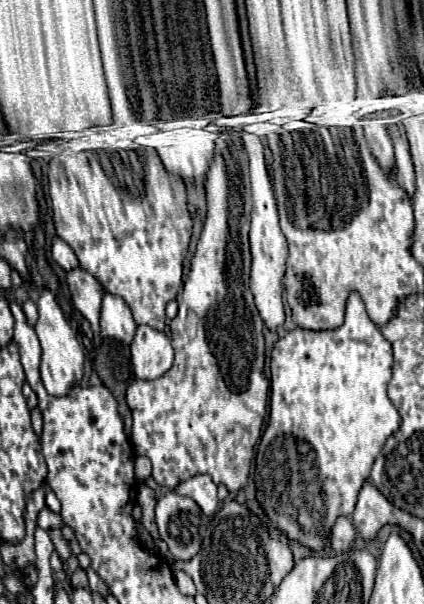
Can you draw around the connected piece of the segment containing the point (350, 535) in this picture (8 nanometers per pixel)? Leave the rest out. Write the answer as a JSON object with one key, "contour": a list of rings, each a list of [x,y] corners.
{"contour":[[[339,518],[331,530],[331,550],[333,552],[345,552],[353,546],[357,536],[357,530],[351,522],[351,518]]]}

